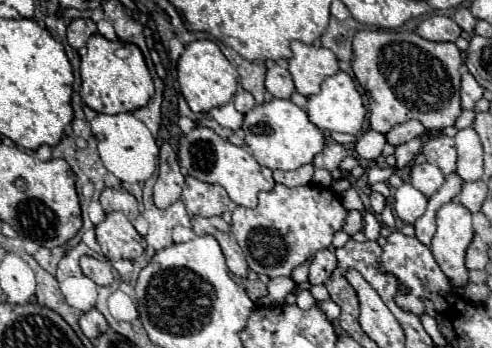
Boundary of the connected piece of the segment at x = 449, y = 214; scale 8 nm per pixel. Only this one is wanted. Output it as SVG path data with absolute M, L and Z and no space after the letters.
M450 201L436 211L436 233L430 251L444 275L460 287L468 283L464 255L472 237L472 213L464 205Z

